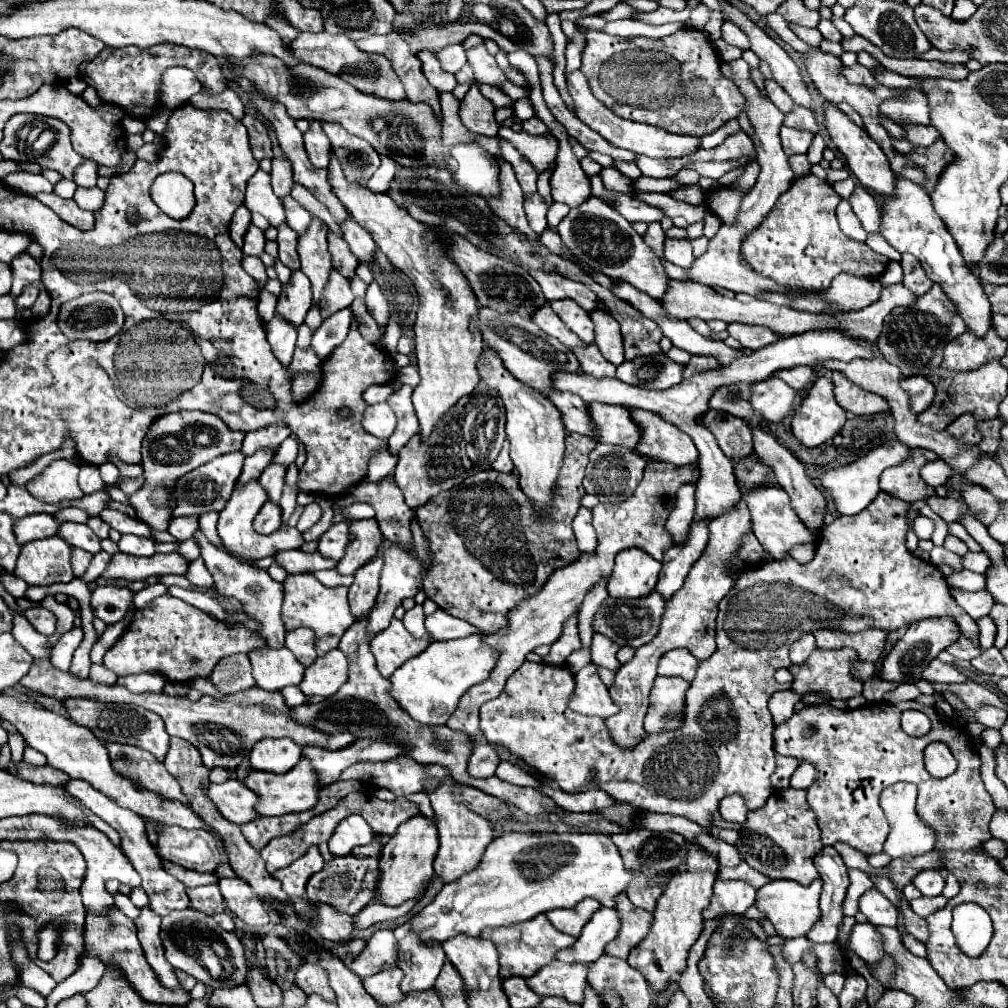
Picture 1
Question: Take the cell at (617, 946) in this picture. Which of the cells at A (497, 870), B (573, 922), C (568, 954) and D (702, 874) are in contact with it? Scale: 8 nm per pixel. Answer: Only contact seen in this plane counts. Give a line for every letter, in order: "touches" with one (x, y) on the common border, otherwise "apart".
A: touches (615, 896)
B: apart
C: touches (618, 931)
D: touches (643, 938)

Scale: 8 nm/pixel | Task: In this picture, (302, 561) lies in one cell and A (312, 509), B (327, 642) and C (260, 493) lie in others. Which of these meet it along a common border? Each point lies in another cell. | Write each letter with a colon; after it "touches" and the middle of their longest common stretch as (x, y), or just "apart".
A: apart
B: apart
C: touches (286, 549)

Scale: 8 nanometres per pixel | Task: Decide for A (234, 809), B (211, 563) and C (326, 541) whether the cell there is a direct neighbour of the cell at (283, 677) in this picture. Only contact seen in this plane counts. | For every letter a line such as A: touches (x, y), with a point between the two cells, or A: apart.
A: apart
B: touches (275, 648)
C: apart

